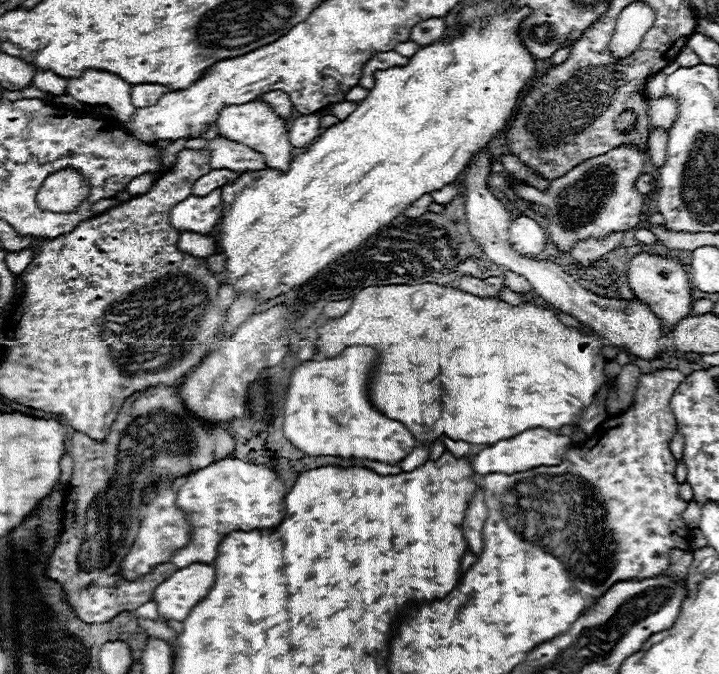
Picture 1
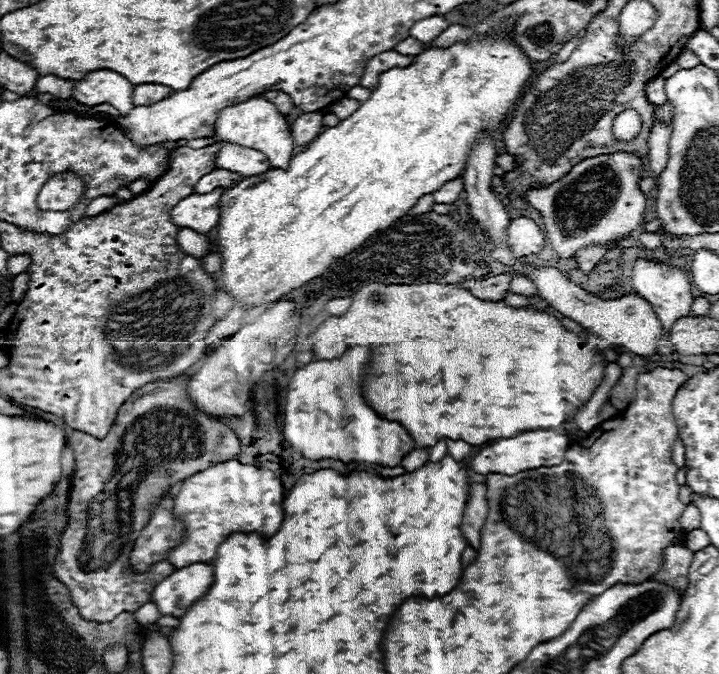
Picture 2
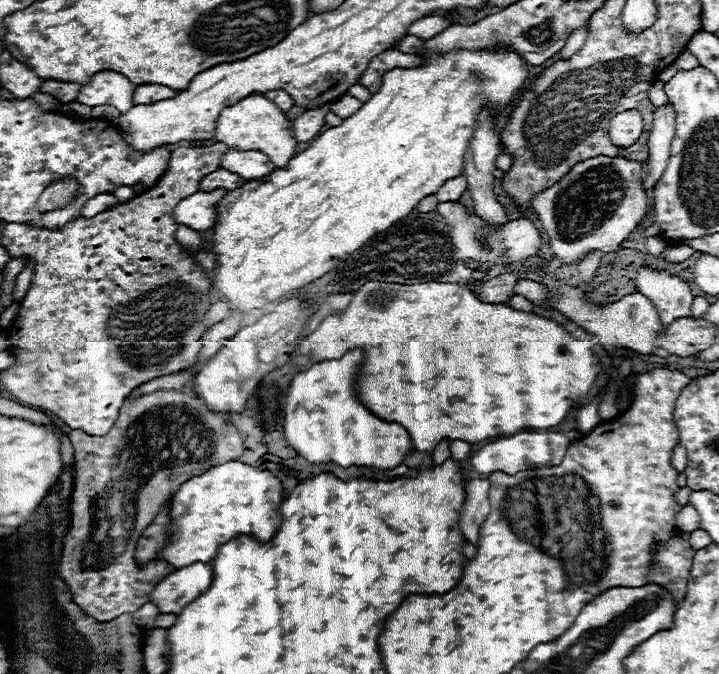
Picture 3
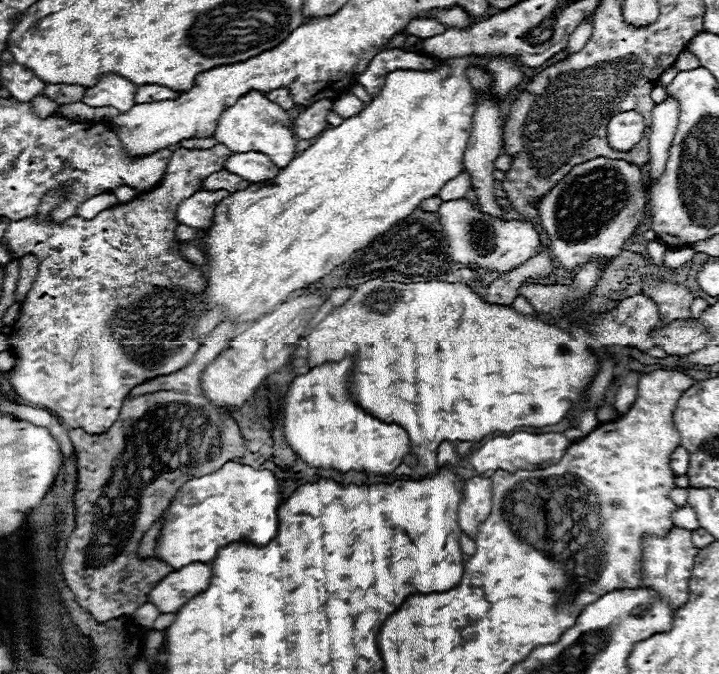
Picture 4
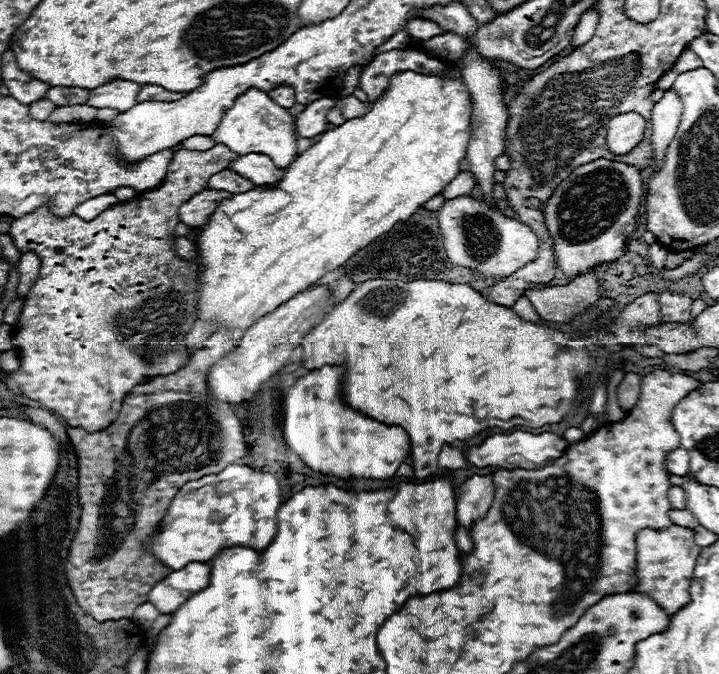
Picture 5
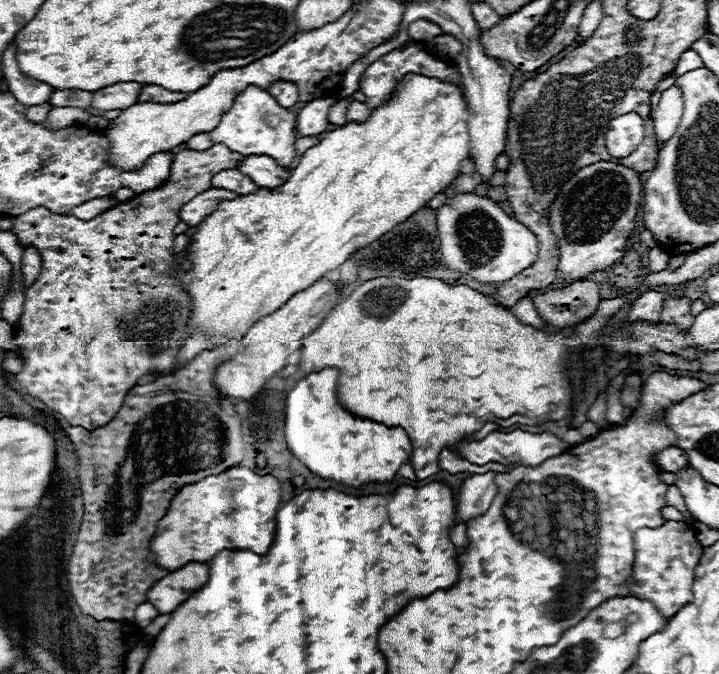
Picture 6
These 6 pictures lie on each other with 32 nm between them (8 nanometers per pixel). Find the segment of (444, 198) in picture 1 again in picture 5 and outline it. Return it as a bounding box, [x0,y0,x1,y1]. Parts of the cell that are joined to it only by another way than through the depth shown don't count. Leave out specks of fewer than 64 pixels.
[442,172,476,200]

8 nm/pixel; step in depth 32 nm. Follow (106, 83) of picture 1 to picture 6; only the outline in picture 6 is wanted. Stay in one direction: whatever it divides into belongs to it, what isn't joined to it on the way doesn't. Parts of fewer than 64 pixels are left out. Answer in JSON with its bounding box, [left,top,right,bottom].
[94,82,144,110]

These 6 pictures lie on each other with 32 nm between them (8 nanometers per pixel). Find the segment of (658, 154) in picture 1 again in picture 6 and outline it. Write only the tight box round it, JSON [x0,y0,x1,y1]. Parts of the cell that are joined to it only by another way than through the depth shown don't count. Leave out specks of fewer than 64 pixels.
[654,84,682,146]

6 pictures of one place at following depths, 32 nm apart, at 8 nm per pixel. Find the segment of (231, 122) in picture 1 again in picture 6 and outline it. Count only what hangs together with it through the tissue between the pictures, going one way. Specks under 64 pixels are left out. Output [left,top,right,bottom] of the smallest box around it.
[208,86,296,166]

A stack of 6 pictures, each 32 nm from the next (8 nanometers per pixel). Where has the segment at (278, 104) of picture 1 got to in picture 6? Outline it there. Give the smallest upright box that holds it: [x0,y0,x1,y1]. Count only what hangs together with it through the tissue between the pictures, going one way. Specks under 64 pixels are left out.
[268,80,298,108]

